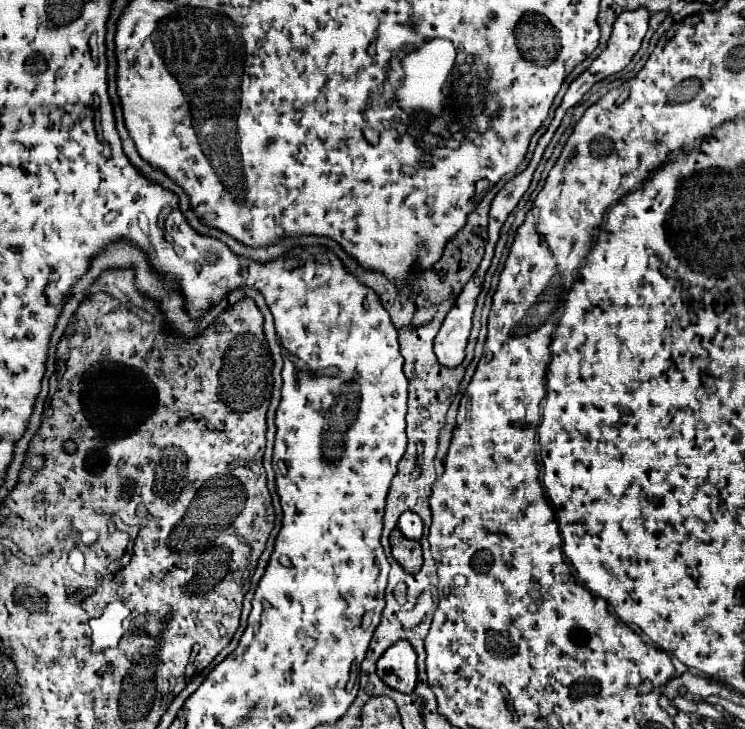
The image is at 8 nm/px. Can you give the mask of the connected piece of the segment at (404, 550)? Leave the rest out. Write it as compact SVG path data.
M393 529L391 533L391 549L395 561L407 571L407 573L417 573L423 565L423 551L419 541L407 539L399 529Z

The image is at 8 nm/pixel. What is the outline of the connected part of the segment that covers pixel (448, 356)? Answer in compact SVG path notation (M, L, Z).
M463 291L455 307L447 313L441 331L435 337L435 355L441 365L457 367L465 359L465 347L471 331L471 317L463 317Z

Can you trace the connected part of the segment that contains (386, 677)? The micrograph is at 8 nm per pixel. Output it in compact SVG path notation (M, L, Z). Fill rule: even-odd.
M397 641L377 661L377 675L397 691L413 693L417 685L417 653L409 641Z

